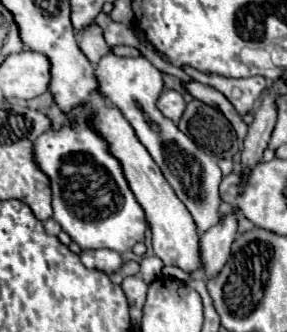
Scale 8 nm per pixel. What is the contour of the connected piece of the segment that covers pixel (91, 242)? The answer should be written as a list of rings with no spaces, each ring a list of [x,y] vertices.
[[[83,115],[73,119],[73,127],[63,127],[59,131],[49,129],[35,141],[35,161],[51,179],[53,189],[53,219],[61,225],[61,229],[81,247],[81,249],[113,249],[117,253],[131,251],[137,241],[143,241],[147,221],[141,205],[135,201],[121,165],[107,151],[107,143],[91,129],[91,115]]]

